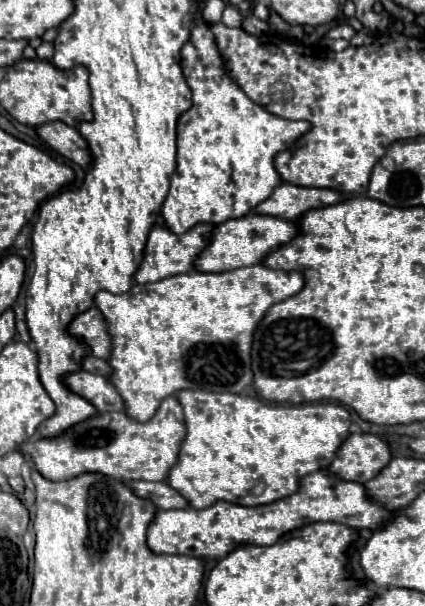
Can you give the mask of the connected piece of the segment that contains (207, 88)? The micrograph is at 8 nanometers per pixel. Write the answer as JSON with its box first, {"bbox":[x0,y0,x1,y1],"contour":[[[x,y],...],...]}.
{"bbox":[161,24,309,234],"contour":[[[199,24],[191,30],[191,38],[181,50],[181,68],[193,94],[193,106],[177,122],[177,170],[171,176],[171,188],[161,208],[167,228],[175,234],[185,234],[189,228],[201,222],[219,224],[227,218],[241,218],[243,214],[249,214],[259,202],[271,196],[275,186],[281,184],[281,178],[273,166],[275,154],[289,148],[309,130],[307,122],[285,120],[269,114],[245,96],[245,92],[225,74],[215,36],[205,24]]]}

